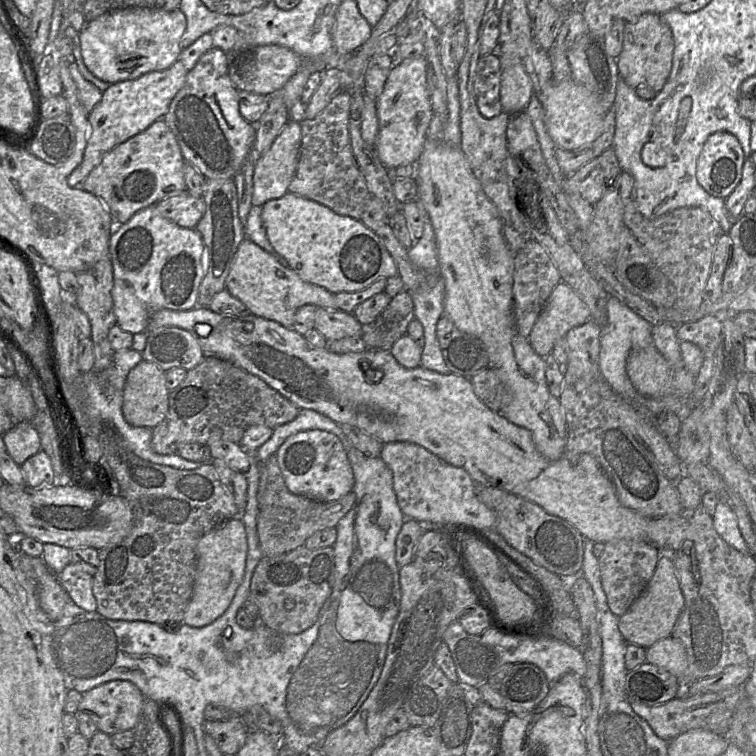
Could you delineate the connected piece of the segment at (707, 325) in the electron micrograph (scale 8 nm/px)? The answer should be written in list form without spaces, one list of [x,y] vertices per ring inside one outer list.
[[[706,315],[698,320],[675,326],[678,340],[695,344],[704,357],[715,356],[722,333],[721,318]]]

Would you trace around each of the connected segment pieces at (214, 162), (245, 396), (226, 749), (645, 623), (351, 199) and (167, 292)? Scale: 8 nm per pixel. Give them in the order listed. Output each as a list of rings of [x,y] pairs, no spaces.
[[[213,47],[203,54],[195,67],[188,72],[182,89],[172,100],[164,120],[180,146],[186,163],[193,165],[206,179],[233,179],[250,154],[255,139],[255,125],[246,121],[239,110],[239,91],[229,77],[230,57]]]
[[[207,356],[169,392],[167,414],[152,428],[151,448],[164,455],[175,454],[186,443],[203,446],[219,440],[239,443],[249,427],[263,425],[274,429],[293,421],[300,410],[261,378],[230,361]]]
[[[240,715],[225,721],[205,720],[203,728],[215,740],[223,755],[235,755],[245,744],[248,735],[248,729]]]
[[[660,551],[652,578],[627,612],[618,618],[618,628],[628,644],[635,644],[647,649],[657,641],[671,636],[684,605],[685,599],[674,563],[670,554],[664,554]]]
[[[340,89],[324,110],[313,119],[303,119],[301,126],[301,147],[296,173],[288,192],[318,202],[337,214],[360,220],[370,192],[354,157],[349,136],[350,91]]]
[[[155,205],[146,207],[124,224],[114,226],[109,241],[109,257],[113,268],[112,298],[116,325],[131,334],[147,331],[151,315],[161,309],[188,311],[197,305],[199,286],[204,277],[202,257],[204,244],[196,229],[182,228],[162,217]]]

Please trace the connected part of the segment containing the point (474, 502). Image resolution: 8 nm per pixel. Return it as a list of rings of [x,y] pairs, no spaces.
[[[410,442],[386,443],[380,457],[392,471],[397,502],[407,518],[424,526],[462,522],[482,529],[495,529],[495,511],[477,498],[474,481],[463,468],[452,466],[424,447]]]

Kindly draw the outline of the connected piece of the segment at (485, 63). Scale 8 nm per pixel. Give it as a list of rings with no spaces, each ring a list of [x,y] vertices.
[[[496,53],[480,56],[473,81],[473,97],[480,114],[492,118],[502,113],[500,103],[501,63]]]

